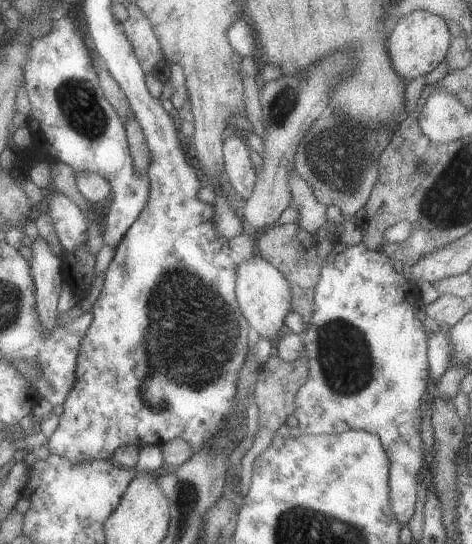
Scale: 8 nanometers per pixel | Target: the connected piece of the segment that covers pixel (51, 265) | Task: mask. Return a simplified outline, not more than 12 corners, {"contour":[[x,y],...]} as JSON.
{"contour":[[38,236],[31,269],[43,327],[54,331],[62,315],[58,300],[62,260]]}

